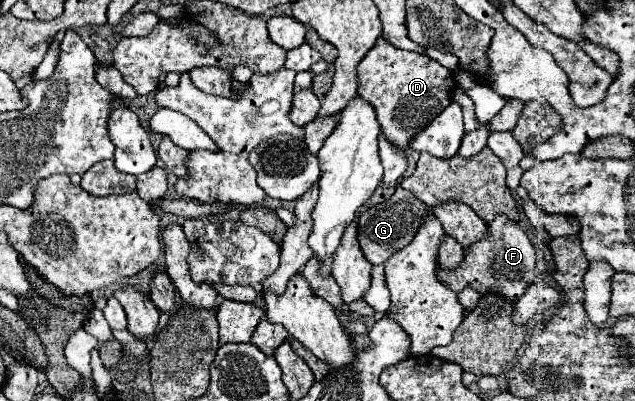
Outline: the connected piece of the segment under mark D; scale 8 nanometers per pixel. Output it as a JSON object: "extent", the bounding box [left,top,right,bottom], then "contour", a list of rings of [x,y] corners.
{"extent":[357,36,453,152],"contour":[[[383,36],[377,38],[375,46],[365,54],[357,66],[359,76],[359,96],[375,106],[381,132],[387,134],[387,140],[395,144],[401,152],[411,148],[411,140],[435,118],[453,98],[453,72],[443,68],[437,60],[419,54],[395,48]]]}

